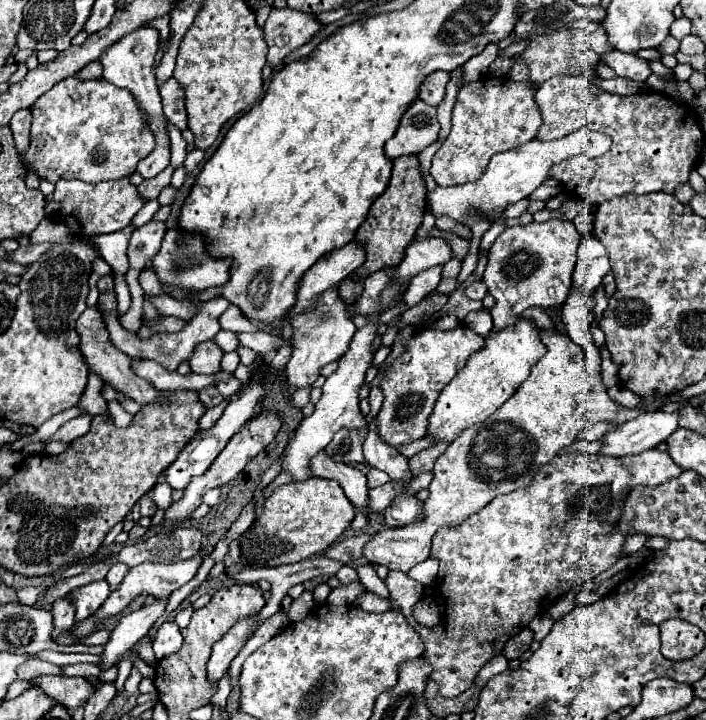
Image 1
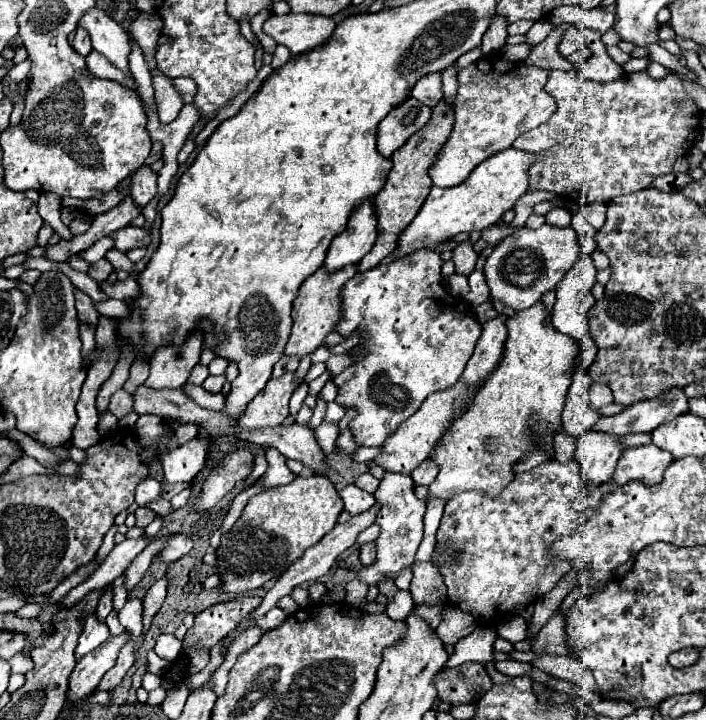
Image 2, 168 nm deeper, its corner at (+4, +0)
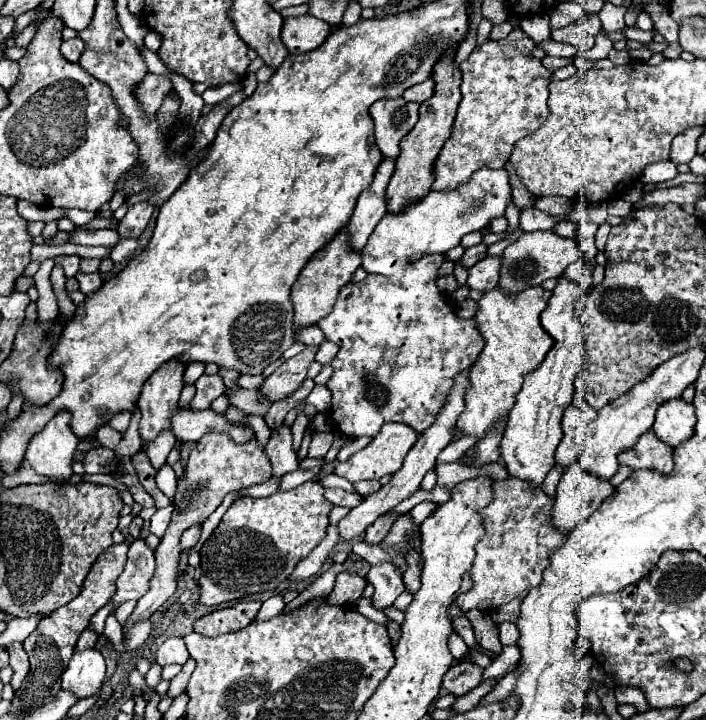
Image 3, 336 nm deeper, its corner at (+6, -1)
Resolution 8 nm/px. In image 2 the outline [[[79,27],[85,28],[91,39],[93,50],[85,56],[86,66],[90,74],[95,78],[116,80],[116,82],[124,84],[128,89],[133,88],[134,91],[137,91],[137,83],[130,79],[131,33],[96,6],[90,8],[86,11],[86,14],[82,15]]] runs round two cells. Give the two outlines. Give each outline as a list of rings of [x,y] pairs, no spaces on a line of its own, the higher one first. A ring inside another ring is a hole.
[[[96,6],[82,15],[79,27],[88,31],[93,50],[99,52],[102,57],[106,57],[115,69],[130,79],[131,33]]]
[[[92,50],[90,54],[85,56],[85,61],[87,69],[95,78],[116,80],[116,82],[124,84],[128,89],[133,88],[134,91],[137,91],[137,83],[125,77],[118,69],[115,69],[111,62],[107,61],[106,57],[102,57],[99,52]]]

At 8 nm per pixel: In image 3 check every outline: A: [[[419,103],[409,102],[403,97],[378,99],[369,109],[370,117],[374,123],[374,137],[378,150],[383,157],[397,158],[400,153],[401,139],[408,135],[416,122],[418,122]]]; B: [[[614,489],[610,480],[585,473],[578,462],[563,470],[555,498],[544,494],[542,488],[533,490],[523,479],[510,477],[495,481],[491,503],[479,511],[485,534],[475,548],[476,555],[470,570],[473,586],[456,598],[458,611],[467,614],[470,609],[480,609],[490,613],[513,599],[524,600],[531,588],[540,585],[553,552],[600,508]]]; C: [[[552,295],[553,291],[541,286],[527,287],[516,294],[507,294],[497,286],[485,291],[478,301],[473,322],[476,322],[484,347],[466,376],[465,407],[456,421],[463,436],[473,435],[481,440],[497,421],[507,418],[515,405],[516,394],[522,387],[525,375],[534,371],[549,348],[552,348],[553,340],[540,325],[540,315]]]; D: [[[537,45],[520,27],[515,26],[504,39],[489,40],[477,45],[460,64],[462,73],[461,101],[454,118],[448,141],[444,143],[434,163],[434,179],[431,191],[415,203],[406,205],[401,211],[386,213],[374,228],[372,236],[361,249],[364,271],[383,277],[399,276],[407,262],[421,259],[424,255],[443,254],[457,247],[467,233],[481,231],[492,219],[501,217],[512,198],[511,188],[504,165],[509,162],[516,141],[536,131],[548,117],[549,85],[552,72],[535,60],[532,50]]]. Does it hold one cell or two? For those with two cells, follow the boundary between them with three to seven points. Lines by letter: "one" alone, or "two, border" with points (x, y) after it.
A: one
B: two, border (555, 498), (548, 521), (566, 536)
C: one
D: two, border (502, 169), (483, 166), (464, 183), (454, 189), (431, 190)

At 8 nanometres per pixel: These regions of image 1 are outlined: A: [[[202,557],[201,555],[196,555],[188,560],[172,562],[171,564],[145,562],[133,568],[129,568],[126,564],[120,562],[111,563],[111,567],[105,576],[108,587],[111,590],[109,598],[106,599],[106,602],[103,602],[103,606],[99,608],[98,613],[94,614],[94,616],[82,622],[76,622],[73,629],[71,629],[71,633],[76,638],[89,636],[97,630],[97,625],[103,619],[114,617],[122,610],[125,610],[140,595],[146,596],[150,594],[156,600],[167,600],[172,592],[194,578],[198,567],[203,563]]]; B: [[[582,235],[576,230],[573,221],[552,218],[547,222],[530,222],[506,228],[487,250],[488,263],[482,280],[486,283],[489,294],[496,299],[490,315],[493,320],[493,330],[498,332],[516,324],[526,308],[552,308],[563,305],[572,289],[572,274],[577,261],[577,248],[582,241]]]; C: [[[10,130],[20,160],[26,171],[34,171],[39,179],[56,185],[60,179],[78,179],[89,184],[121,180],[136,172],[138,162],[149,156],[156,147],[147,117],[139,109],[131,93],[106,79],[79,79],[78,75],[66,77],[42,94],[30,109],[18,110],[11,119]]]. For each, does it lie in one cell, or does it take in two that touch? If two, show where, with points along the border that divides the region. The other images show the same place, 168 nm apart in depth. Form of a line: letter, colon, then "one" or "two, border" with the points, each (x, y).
A: two, border (129, 568), (119, 586), (111, 592)
B: one
C: two, border (29, 109), (31, 118), (29, 140), (26, 148), (20, 153)

